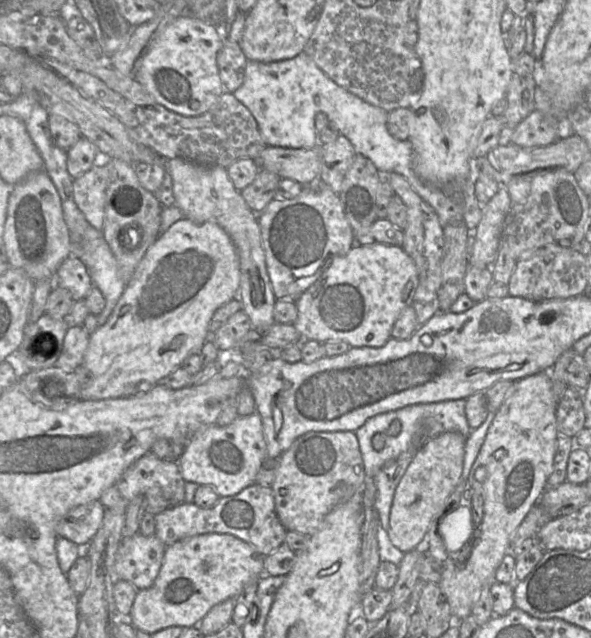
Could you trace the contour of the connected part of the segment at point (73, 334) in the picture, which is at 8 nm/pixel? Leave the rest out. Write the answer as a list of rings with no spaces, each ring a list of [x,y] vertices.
[[[79,325],[67,329],[62,352],[54,364],[66,372],[82,367],[90,335]]]

